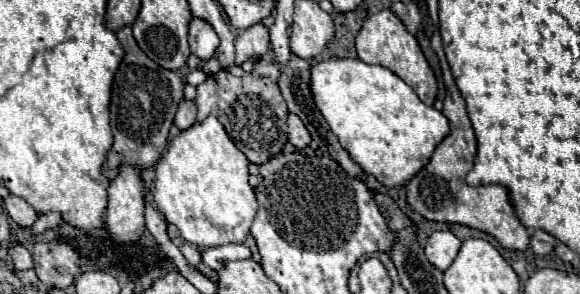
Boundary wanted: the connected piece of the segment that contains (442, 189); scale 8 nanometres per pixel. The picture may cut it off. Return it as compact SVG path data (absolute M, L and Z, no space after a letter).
M437 37L431 39L431 47L441 59L443 81L445 81L445 89L447 89L447 97L443 101L443 115L449 119L451 133L437 145L429 163L413 179L407 181L407 185L405 185L407 203L413 207L413 211L421 213L425 219L443 221L443 223L461 223L461 225L467 225L467 227L493 235L505 249L523 251L529 247L529 231L517 221L513 207L509 203L507 189L501 185L471 187L465 183L465 177L471 171L471 163L475 159L477 139L475 139L471 121L465 111L465 99L463 99L461 91L457 89L455 79L445 61L441 39L437 39Z

